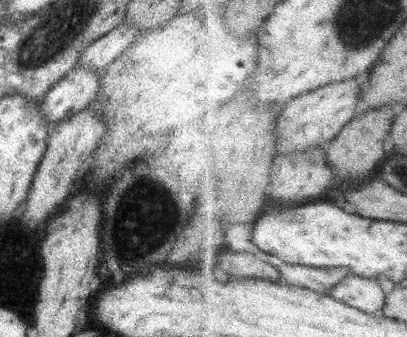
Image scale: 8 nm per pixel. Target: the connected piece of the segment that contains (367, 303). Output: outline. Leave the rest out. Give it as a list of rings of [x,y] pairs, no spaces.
[[[350,274],[342,282],[331,290],[338,300],[344,301],[356,308],[364,309],[364,312],[383,312],[387,306],[388,295],[380,282],[373,278]]]

